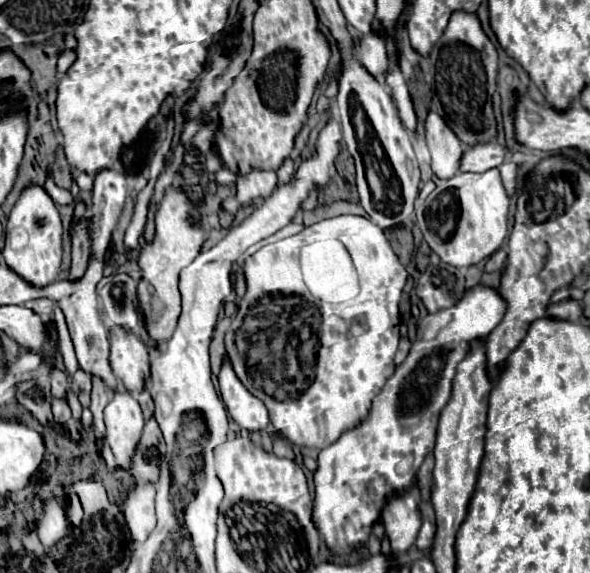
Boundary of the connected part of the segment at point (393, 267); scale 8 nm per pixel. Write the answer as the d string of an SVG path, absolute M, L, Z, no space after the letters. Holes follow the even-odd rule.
M338 215L312 223L300 233L270 243L246 257L244 275L248 291L240 299L238 313L226 333L226 355L246 389L264 401L270 413L270 423L292 445L324 449L344 431L350 431L364 421L370 411L370 401L378 395L378 391L382 391L384 383L396 369L394 353L398 349L398 339L401 337L398 329L402 324L399 303L408 273L390 247L384 231L374 221L360 215ZM322 239L342 241L356 265L360 275L360 293L350 301L338 305L324 303L314 299L304 285L298 257L300 249ZM358 317L364 317L368 329L362 333L350 333L350 327Z

